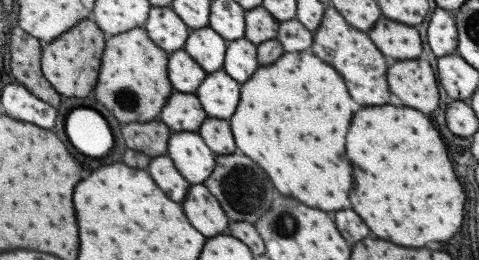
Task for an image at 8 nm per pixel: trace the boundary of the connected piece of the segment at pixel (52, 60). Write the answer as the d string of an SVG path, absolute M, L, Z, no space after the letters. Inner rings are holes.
M81 20L77 26L69 28L65 34L55 38L51 44L47 44L41 52L41 72L45 80L63 96L75 96L83 98L87 96L97 80L97 70L101 64L101 52L103 52L103 34L91 20Z

